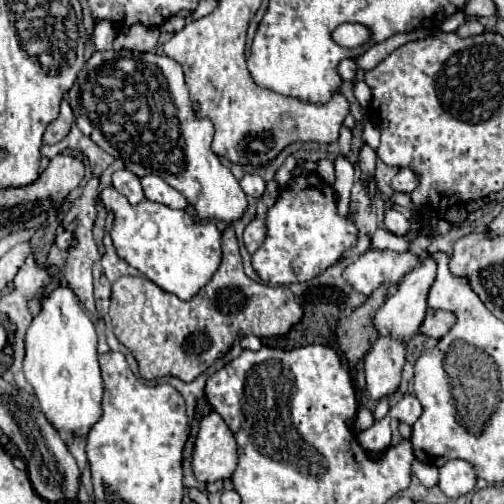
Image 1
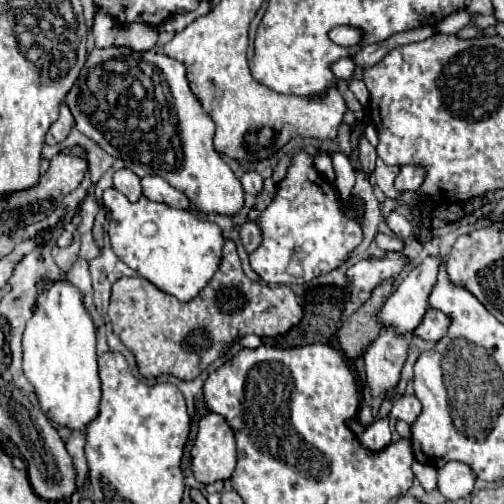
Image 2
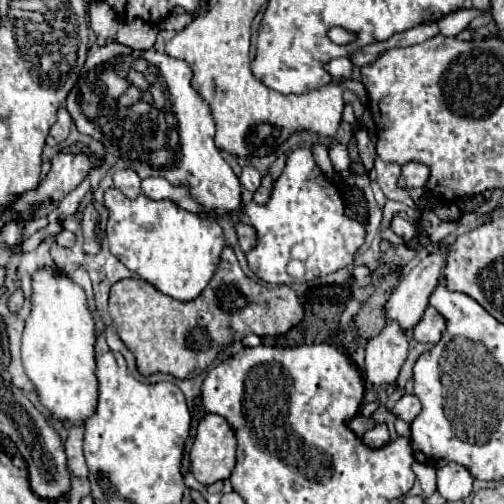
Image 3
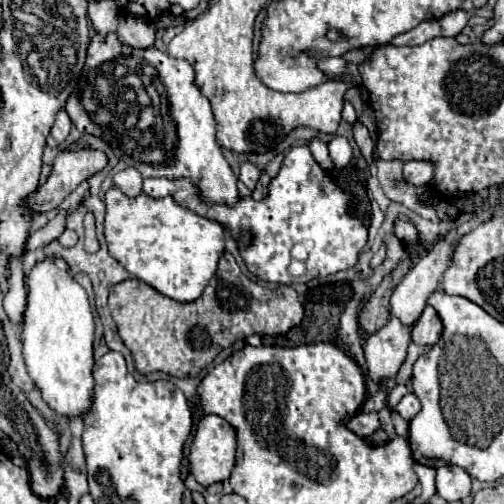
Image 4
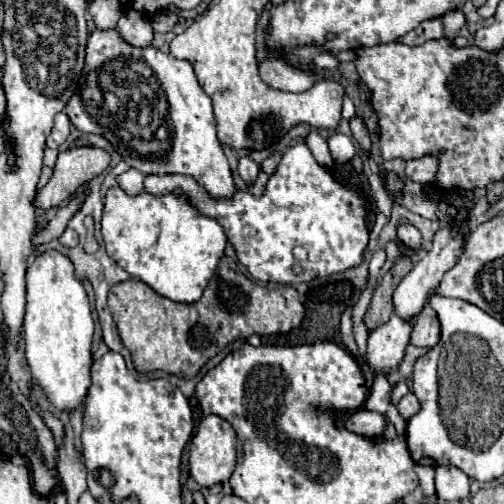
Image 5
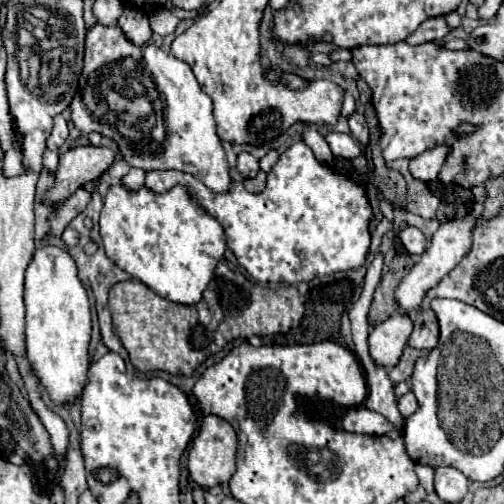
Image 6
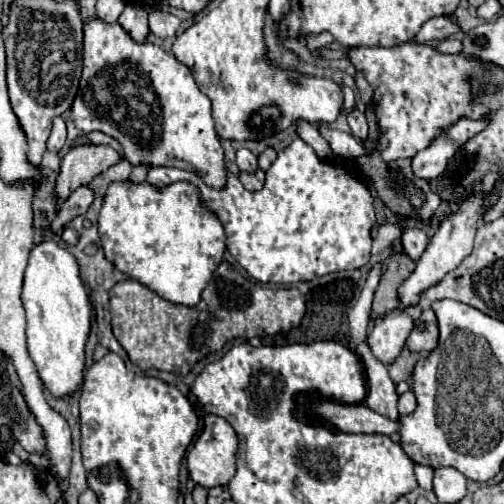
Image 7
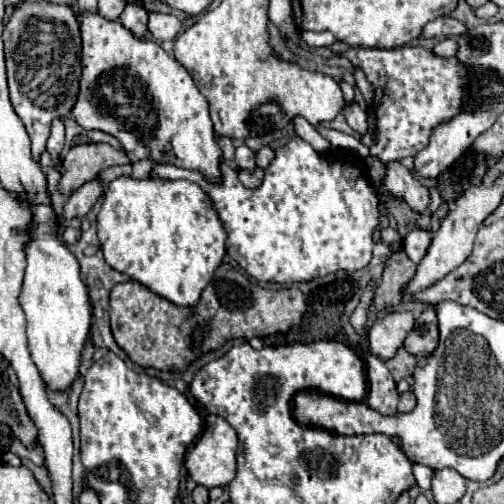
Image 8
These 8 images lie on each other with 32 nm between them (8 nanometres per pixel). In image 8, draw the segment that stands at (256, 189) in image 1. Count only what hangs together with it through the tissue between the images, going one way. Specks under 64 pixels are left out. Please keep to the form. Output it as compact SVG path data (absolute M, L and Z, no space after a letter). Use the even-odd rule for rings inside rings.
M238 146L236 148L236 164L240 170L254 170L256 168L256 158L254 152L246 146Z

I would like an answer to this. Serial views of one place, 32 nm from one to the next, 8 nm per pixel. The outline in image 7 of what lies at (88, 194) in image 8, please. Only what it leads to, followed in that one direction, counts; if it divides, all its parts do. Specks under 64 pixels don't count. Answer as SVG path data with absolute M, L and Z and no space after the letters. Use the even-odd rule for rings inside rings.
M80 186L78 190L74 190L74 192L70 194L70 198L62 204L62 208L60 208L60 212L56 214L56 218L52 220L52 232L54 232L54 234L60 234L62 228L64 228L72 218L76 218L76 216L80 216L80 214L84 214L84 212L88 210L88 206L92 204L92 200L94 200L94 190L92 190L92 188Z

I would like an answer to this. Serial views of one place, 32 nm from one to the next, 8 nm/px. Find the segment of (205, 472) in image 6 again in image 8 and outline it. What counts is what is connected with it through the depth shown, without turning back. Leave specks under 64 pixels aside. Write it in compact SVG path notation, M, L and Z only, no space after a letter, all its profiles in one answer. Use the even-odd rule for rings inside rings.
M214 414L206 416L204 432L186 456L186 468L188 468L190 478L196 484L206 486L206 488L226 486L236 476L236 448L238 448L238 436L234 428L220 416L214 416Z

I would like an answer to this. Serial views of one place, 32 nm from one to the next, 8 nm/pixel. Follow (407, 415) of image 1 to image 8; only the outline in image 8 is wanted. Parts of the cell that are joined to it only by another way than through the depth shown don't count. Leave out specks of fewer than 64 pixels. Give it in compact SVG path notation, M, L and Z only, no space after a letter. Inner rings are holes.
M408 390L404 394L400 394L400 402L398 402L398 412L412 412L416 408L416 398L414 394Z

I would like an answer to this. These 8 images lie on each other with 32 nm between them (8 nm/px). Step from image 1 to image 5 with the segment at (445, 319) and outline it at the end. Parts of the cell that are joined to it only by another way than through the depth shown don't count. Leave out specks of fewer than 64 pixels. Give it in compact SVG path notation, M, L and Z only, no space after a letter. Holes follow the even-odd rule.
M428 304L414 318L412 326L414 326L414 330L412 330L410 344L424 346L424 348L432 348L432 346L438 344L438 340L440 340L440 320L438 320L436 312Z

